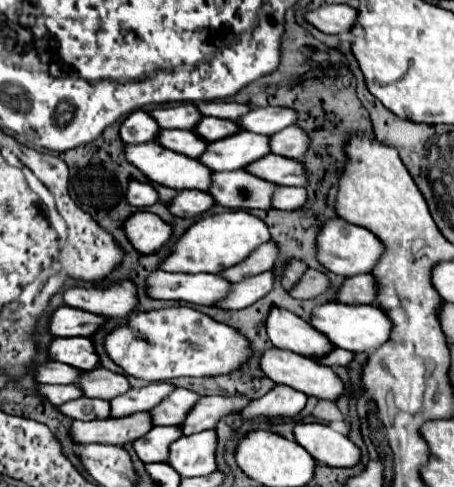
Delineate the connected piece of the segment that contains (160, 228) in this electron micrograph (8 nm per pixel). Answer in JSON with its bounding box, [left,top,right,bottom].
[123,211,171,255]

